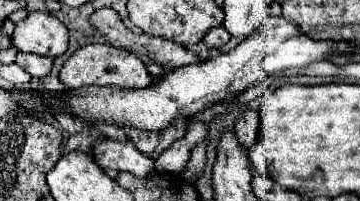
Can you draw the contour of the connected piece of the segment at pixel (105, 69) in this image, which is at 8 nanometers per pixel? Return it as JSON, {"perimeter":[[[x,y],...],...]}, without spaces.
{"perimeter":[[[88,44],[76,50],[60,70],[60,82],[68,90],[78,90],[82,86],[118,86],[118,88],[146,88],[152,84],[152,76],[146,64],[132,52],[114,48],[110,44]]]}

